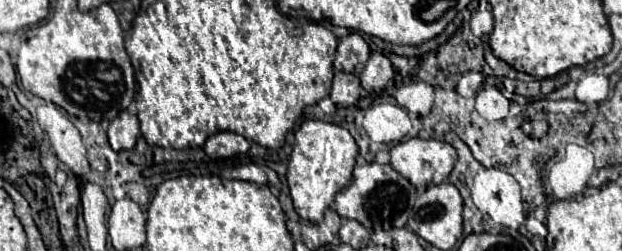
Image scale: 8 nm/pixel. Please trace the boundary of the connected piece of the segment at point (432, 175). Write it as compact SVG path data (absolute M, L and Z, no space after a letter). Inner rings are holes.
M413 137L397 143L391 151L391 167L407 177L417 191L425 191L429 185L443 183L457 159L455 149L439 139Z

